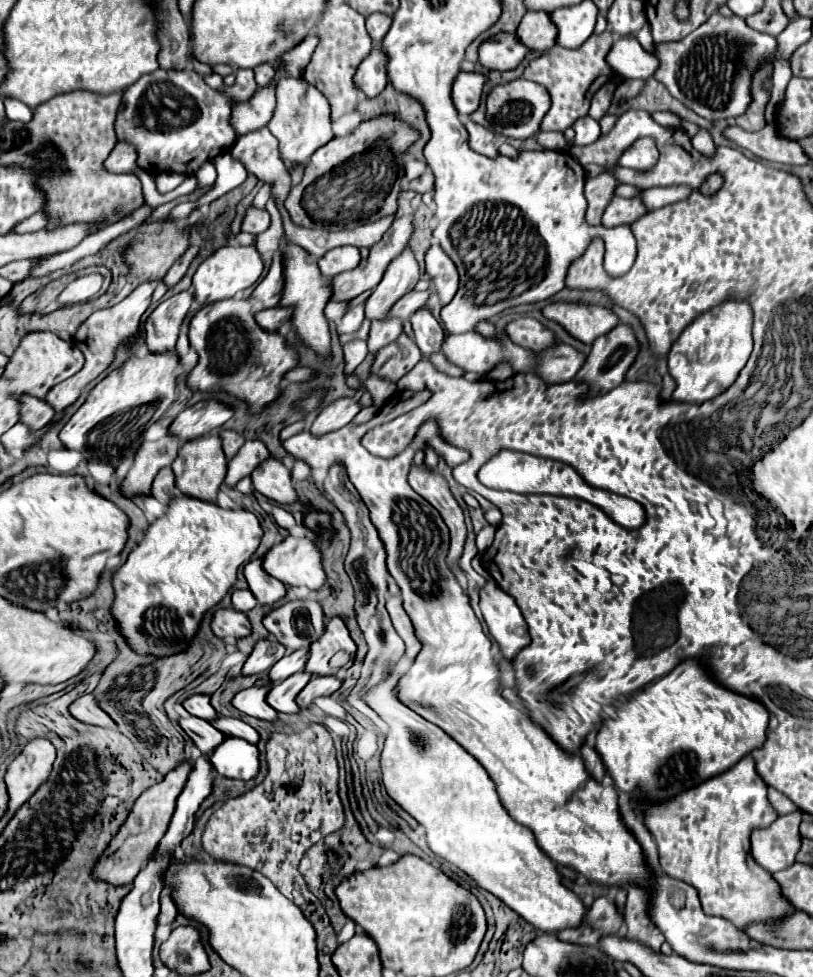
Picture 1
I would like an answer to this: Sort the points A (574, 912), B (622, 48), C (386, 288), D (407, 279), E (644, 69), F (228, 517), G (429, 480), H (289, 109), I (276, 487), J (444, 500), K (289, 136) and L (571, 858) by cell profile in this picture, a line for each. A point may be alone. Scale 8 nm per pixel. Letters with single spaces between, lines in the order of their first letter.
A
B E
C D
F
G J
H K
I
L

